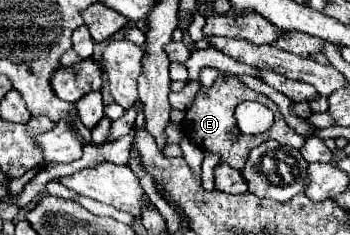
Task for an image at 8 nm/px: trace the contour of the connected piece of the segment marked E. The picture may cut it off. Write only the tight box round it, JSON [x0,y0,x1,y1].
[181,74,305,170]

